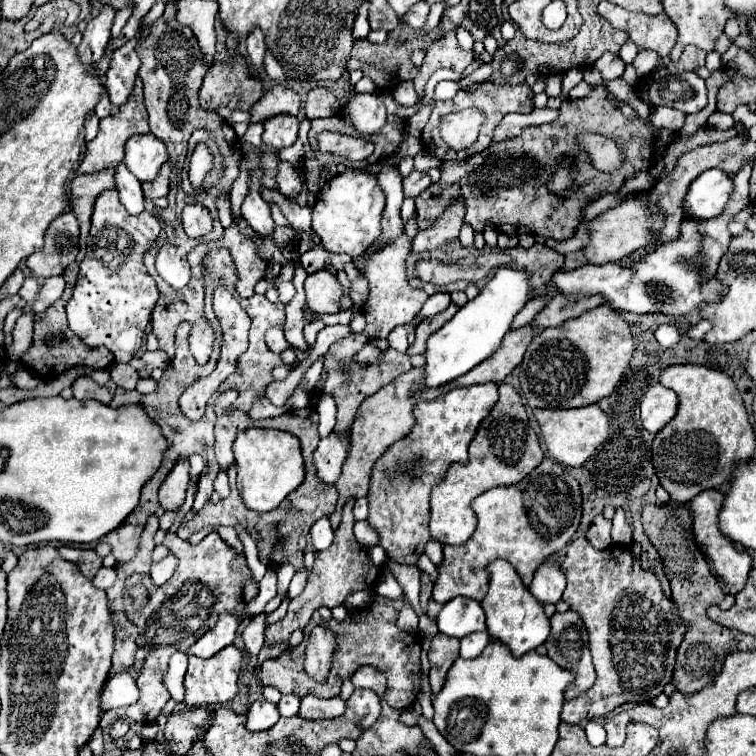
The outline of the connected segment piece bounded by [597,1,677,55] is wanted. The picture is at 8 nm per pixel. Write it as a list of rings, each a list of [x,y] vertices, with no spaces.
[[[601,1],[597,7],[599,15],[611,23],[611,27],[629,33],[631,41],[639,49],[651,49],[659,55],[669,55],[677,41],[677,27],[665,13],[649,17],[643,13],[631,13],[615,3]]]

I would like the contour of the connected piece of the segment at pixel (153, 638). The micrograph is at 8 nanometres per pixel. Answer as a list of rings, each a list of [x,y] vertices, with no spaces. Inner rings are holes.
[[[211,531],[199,545],[189,545],[175,533],[167,533],[163,543],[169,551],[179,557],[179,567],[165,585],[155,587],[149,603],[141,611],[131,611],[131,621],[139,629],[135,643],[147,651],[143,669],[137,677],[139,699],[129,707],[119,707],[105,713],[99,724],[102,729],[111,725],[115,719],[153,723],[161,713],[163,705],[169,701],[169,691],[161,683],[169,657],[175,651],[189,649],[189,645],[193,645],[199,637],[213,629],[217,617],[223,611],[239,615],[245,603],[257,597],[257,585],[245,559],[237,557],[235,551],[219,537],[217,531]]]

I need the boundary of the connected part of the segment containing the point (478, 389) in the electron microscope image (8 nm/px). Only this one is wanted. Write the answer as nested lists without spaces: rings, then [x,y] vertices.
[[[497,385],[455,387],[433,401],[421,401],[415,407],[415,427],[411,433],[393,443],[375,463],[369,487],[369,523],[377,527],[381,547],[399,561],[415,565],[429,537],[429,493],[443,479],[445,469],[455,461],[467,461],[467,447],[475,437],[481,421],[497,403]]]

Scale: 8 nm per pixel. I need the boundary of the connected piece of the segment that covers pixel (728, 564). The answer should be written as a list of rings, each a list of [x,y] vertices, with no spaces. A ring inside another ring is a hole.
[[[707,489],[707,491],[699,493],[697,497],[693,497],[687,505],[689,505],[691,513],[693,513],[693,533],[695,533],[697,547],[705,553],[707,561],[711,561],[711,569],[723,581],[723,585],[727,587],[727,591],[731,595],[735,595],[747,583],[749,569],[751,569],[751,557],[747,553],[739,553],[735,549],[735,545],[725,535],[721,535],[721,531],[717,529],[717,515],[719,515],[721,503],[723,503],[723,493],[717,491],[717,489]]]

